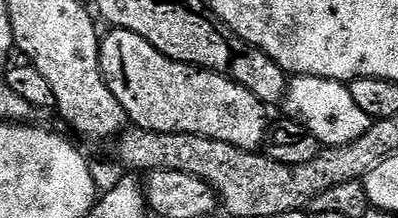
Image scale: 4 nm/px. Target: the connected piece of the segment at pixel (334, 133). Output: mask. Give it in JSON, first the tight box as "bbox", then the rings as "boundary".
{"bbox":[284,74,372,147],"boundary":[[[311,74],[294,76],[289,79],[284,99],[285,113],[289,117],[302,122],[316,136],[323,147],[352,144],[352,140],[360,140],[364,132],[368,132],[372,119],[368,112],[363,112],[352,100],[352,92],[345,82],[333,82],[327,78],[317,78]]]}

